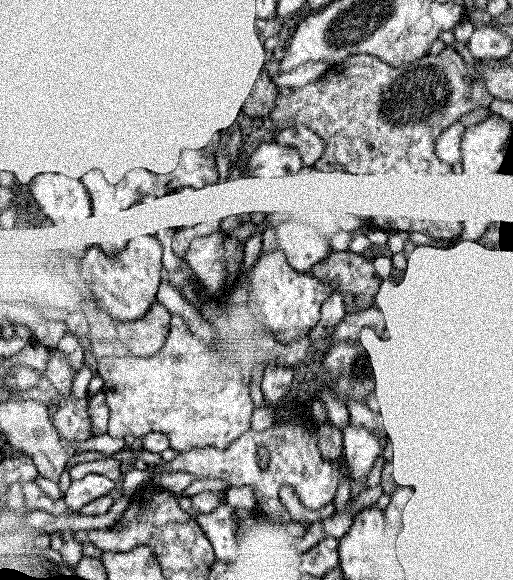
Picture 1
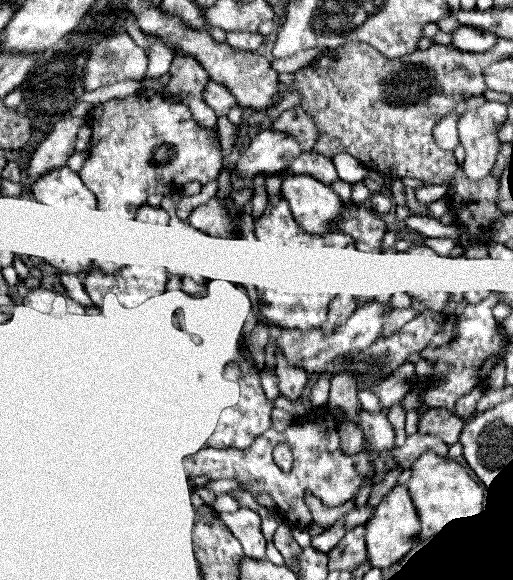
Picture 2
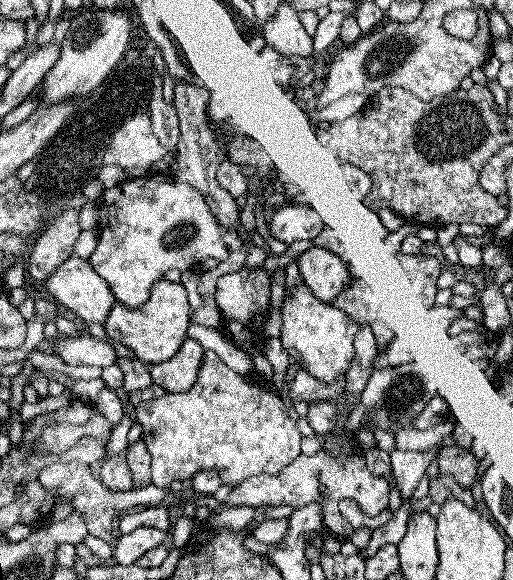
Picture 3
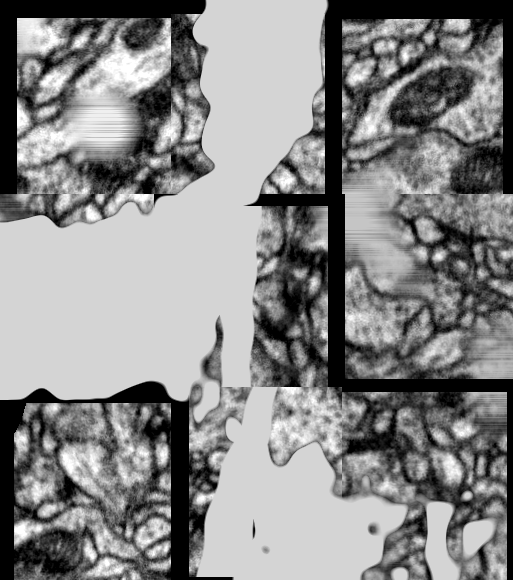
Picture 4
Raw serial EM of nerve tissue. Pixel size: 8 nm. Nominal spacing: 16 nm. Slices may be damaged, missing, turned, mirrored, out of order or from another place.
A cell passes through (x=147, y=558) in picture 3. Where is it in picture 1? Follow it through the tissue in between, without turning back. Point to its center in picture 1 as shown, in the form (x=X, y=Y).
(x=99, y=507)

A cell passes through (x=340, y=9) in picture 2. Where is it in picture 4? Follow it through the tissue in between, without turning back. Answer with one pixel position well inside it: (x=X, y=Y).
(x=467, y=95)

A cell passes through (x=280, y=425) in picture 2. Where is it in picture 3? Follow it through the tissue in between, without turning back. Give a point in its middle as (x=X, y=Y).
(x=310, y=447)

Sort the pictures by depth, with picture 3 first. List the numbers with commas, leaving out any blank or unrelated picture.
3, 1, 4, 2

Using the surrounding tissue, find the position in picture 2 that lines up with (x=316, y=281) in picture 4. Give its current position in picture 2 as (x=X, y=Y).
(x=261, y=202)

